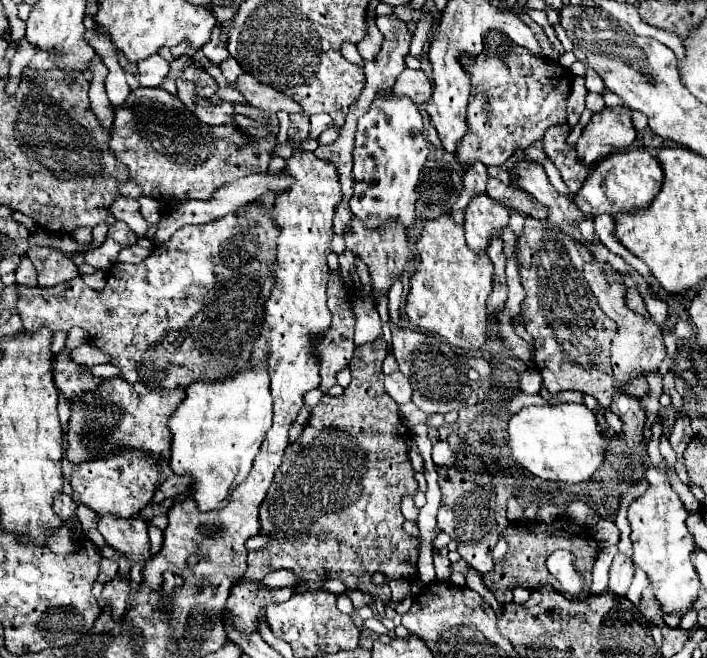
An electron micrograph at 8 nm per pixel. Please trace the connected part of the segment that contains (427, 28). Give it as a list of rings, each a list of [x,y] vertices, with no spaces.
[[[422,13],[420,21],[418,21],[418,29],[416,29],[414,37],[412,37],[412,47],[410,47],[410,55],[412,55],[412,57],[416,57],[416,59],[422,57],[424,45],[426,45],[428,37],[430,37],[432,27],[434,27],[434,17],[432,17],[432,13]]]

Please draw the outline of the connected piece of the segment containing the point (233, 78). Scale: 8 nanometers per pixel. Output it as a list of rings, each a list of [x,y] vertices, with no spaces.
[[[228,57],[220,63],[220,69],[224,73],[224,77],[230,81],[230,83],[236,83],[240,75],[244,75],[244,69],[238,65],[238,61],[234,57]]]

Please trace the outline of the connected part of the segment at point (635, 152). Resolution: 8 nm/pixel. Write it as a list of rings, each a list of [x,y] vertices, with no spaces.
[[[628,149],[622,155],[610,155],[598,167],[592,169],[590,177],[586,179],[584,187],[574,195],[574,203],[580,211],[586,215],[618,215],[618,213],[634,213],[640,209],[650,207],[654,197],[658,195],[662,187],[662,169],[654,155],[650,155],[646,149]]]

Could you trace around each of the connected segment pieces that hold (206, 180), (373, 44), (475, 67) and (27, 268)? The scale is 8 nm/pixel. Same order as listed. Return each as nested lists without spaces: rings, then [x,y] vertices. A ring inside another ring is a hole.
[[[140,87],[132,91],[122,105],[112,107],[114,109],[114,123],[112,123],[114,129],[112,129],[110,149],[114,151],[116,159],[122,161],[130,169],[130,179],[136,181],[142,187],[142,191],[158,191],[158,201],[168,207],[178,205],[188,199],[206,201],[212,197],[212,193],[218,187],[226,183],[232,183],[252,173],[266,173],[268,163],[272,159],[270,153],[276,153],[282,159],[288,159],[292,155],[290,141],[286,141],[284,145],[278,145],[274,137],[260,141],[236,127],[206,127],[202,123],[194,127],[194,121],[196,121],[194,115],[186,107],[180,107],[178,103],[180,99],[170,95],[164,89]]]
[[[368,19],[368,35],[358,43],[358,53],[360,53],[360,57],[362,57],[364,61],[376,59],[382,41],[384,41],[384,39],[382,39],[382,33],[378,31],[376,23],[374,23],[372,19]]]
[[[498,31],[486,34],[490,41],[490,55],[474,59],[462,59],[466,73],[472,81],[472,93],[466,111],[468,133],[460,139],[456,159],[466,171],[470,165],[482,161],[486,167],[506,163],[516,149],[526,149],[534,141],[544,137],[544,131],[552,125],[566,123],[566,99],[570,95],[570,73],[556,67],[550,61],[532,57],[524,47],[514,45],[508,59],[496,55],[496,47],[502,41]]]
[[[22,255],[22,261],[16,269],[16,283],[18,285],[26,285],[26,287],[34,287],[36,285],[36,269],[30,263],[28,255]]]

